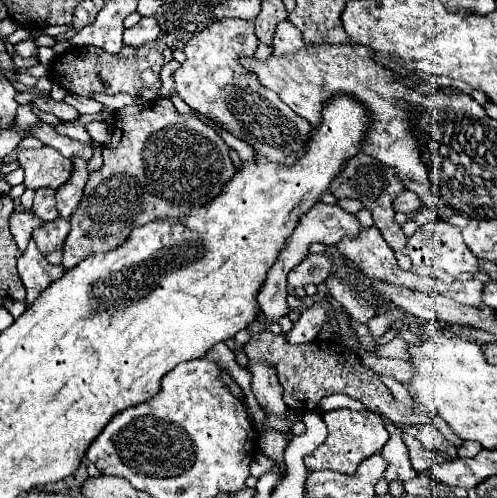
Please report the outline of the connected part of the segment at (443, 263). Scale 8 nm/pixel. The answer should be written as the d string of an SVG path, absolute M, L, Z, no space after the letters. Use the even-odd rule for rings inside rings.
M445 220L421 226L407 242L405 254L413 266L439 266L451 274L477 272L477 260L463 244L461 232Z

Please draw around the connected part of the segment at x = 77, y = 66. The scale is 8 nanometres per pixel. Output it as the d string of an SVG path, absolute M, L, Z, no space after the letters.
M159 40L147 42L145 46L141 46L137 50L123 46L123 50L119 54L107 54L107 52L103 52L103 48L95 48L95 46L85 46L85 48L77 46L55 58L53 82L57 82L65 90L79 94L79 96L91 96L93 92L101 92L101 94L127 92L131 96L137 96L143 86L147 86L147 88L161 86L159 72L161 72L161 66L169 60L173 60L173 54Z

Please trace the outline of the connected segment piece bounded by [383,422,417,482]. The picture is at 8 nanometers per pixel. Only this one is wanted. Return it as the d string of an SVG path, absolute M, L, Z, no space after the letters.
M387 422L385 426L387 426L387 432L391 434L387 444L383 446L383 456L389 462L387 472L385 472L385 480L387 482L393 482L393 480L407 482L407 480L417 478L417 472L411 468L411 462L409 462L407 446L401 440L399 426L395 426L393 422Z

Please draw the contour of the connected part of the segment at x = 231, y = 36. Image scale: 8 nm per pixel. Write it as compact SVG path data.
M221 18L195 32L183 50L187 60L173 72L177 92L187 106L219 122L227 132L251 144L257 154L263 154L273 162L293 164L305 150L311 124L299 118L299 114L283 104L273 90L263 88L253 72L241 66L239 48L243 44L239 36L251 36L251 52L255 52L257 36L253 20Z

